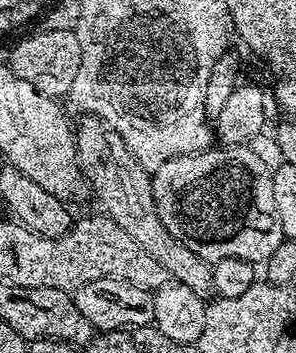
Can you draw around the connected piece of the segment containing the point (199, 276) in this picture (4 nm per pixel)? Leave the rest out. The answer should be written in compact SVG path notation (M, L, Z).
M85 116L82 119L75 126L77 162L91 194L101 201L101 206L105 209L102 211L108 218L115 220L115 224L119 224L119 228L123 228L123 232L127 232L127 236L131 236L131 240L135 240L135 244L139 244L139 248L147 252L147 256L155 256L155 260L163 264L172 281L187 284L187 288L191 288L191 292L196 294L212 295L215 290L213 267L207 260L203 260L203 256L191 252L191 248L187 248L183 240L167 232L155 208L150 171L145 170L139 160L135 160L131 148L127 148L127 144L123 142L123 136L119 136L119 132L111 129L102 118Z

